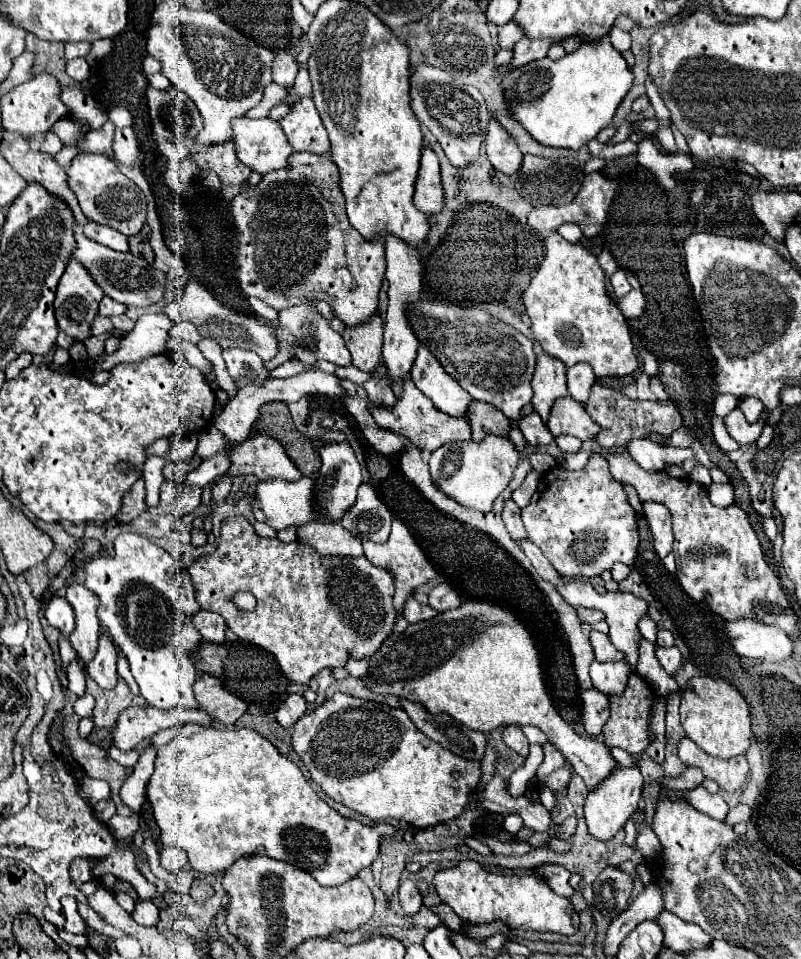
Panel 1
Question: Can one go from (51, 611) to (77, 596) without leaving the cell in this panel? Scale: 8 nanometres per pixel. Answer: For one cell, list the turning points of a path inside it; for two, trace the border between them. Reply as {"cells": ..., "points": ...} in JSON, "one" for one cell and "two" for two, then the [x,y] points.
{"cells":"two","points":[[63,594],[66,597],[66,600],[68,600],[69,605],[72,605],[73,613],[76,617],[76,627],[74,628],[74,631],[67,637]]}

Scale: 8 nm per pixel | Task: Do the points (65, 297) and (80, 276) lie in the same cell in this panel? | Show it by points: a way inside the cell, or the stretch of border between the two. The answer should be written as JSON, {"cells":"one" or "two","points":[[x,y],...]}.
{"cells":"one","points":[[72,288]]}

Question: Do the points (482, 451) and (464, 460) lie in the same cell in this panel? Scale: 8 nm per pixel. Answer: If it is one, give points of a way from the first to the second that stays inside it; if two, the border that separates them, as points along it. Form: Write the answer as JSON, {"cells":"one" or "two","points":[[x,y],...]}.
{"cells":"one","points":[[473,454]]}

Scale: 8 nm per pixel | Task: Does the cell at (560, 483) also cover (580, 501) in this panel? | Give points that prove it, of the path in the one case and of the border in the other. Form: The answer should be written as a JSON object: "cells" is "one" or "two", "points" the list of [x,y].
{"cells":"one","points":[[578,506]]}

